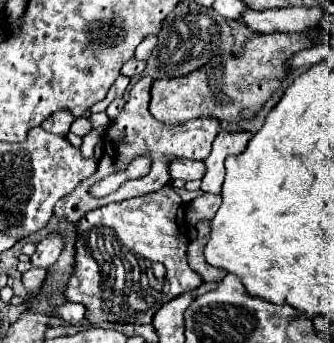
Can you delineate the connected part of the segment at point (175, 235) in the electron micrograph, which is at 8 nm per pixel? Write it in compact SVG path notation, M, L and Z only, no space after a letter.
M162 187L154 193L148 193L148 197L132 197L132 199L126 199L126 201L120 201L120 203L108 203L104 207L98 207L90 213L86 213L78 225L76 225L76 243L74 243L74 271L72 271L72 277L68 279L66 287L62 289L64 293L64 299L66 301L74 301L74 303L82 303L86 307L86 319L90 323L102 323L102 321L110 321L110 323L152 323L154 319L154 313L168 301L180 297L182 293L186 291L192 291L196 287L202 285L202 279L188 267L186 263L186 245L188 245L188 229L186 229L186 223L184 223L184 211L186 211L186 205L184 201L180 199L180 195L172 189L172 187Z

